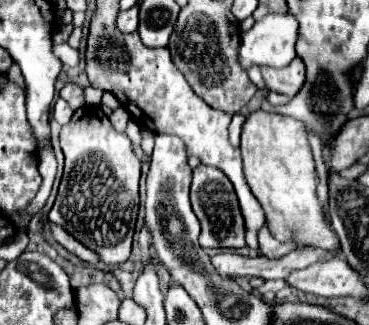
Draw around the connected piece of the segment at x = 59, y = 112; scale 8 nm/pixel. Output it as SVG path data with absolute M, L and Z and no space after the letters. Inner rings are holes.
M58 98L56 104L54 104L54 110L52 110L52 118L54 118L60 126L66 126L66 124L70 122L72 114L74 114L74 112L68 108L68 104L64 104L64 100Z

